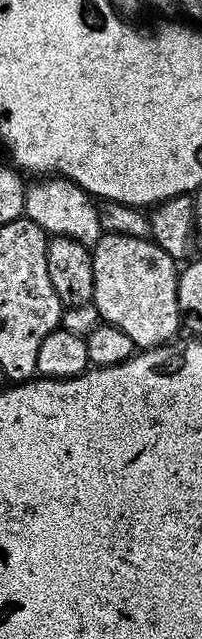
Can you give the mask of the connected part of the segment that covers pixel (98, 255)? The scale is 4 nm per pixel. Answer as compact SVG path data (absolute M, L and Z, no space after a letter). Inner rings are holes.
M104 234L91 248L93 257L93 301L99 310L102 322L121 329L135 342L136 348L161 347L172 342L181 331L181 316L177 289L179 288L180 268L177 260L165 249L158 247L150 238L138 239L128 235Z

